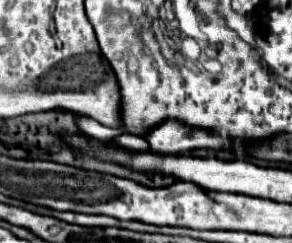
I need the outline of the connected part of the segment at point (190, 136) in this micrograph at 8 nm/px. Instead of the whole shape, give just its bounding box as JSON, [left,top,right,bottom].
[146,121,226,155]

